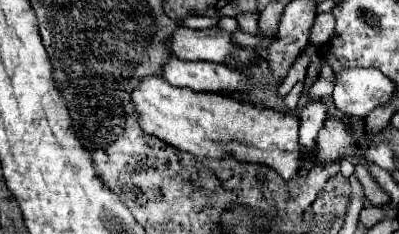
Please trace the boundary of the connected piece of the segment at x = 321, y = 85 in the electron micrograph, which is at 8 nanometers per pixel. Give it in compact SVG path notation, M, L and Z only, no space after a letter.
M325 62L321 66L321 78L311 88L311 100L323 98L323 96L327 98L331 94L331 78L333 78L333 70L329 70L329 64Z

